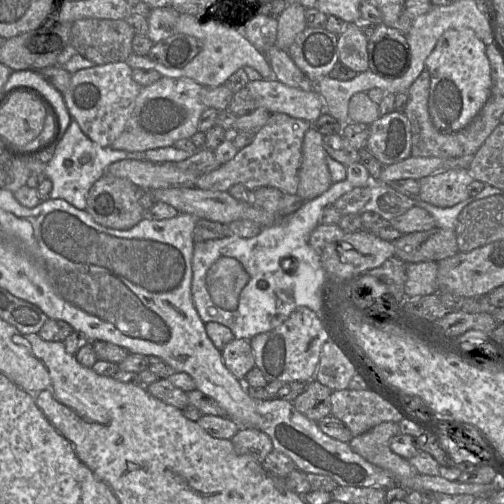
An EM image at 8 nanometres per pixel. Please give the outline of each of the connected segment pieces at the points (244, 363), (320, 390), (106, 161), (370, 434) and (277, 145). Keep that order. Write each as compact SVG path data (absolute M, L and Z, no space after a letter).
M234 338L221 350L225 366L244 382L248 371L255 366L251 342L245 338Z
M313 378L306 384L305 390L292 403L300 413L318 422L331 414L331 393L330 388Z
M72 119L62 140L55 148L53 158L46 164L46 178L53 184L50 199L63 199L79 210L86 210L87 194L91 186L103 176L108 166L123 159L141 160L141 155L99 146L91 141Z
M382 422L367 432L354 436L349 442L352 450L371 464L389 471L396 484L402 479L413 477L418 472L408 460L390 449L390 440L399 433L399 425L394 422Z
M284 113L271 114L249 145L238 150L230 161L200 176L195 187L202 190L228 191L233 185L242 184L252 191L260 187L273 187L287 194L296 194L302 161L302 142L311 126L312 123Z

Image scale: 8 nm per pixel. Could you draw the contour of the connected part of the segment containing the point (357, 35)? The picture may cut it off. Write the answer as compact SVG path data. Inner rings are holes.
M347 23L338 35L339 62L356 73L367 71L369 69L367 44L368 37L361 31L358 23Z

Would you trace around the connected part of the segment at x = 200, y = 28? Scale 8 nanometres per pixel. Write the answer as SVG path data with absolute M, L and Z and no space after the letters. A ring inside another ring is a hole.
M179 13L178 22L176 26L176 32L184 33L190 36L193 36L199 39L202 42L202 49L200 52L183 68L168 68L160 63L157 63L147 56L140 56L135 53L132 53L127 59L126 63L132 68L140 68L140 69L153 69L160 73L162 77L169 78L181 78L188 77L196 81L202 87L217 87L224 85L228 78L234 74L237 70L244 68L245 66L249 66L254 68L258 73L261 74L263 79L274 79L273 71L270 64L267 61L265 53L260 53L241 33L238 27L243 26L244 20L240 21L236 19L235 21L230 19L229 16L222 16L220 13L215 15L214 20L217 21L209 21L207 23L200 23L200 19L196 18L193 15L187 13Z

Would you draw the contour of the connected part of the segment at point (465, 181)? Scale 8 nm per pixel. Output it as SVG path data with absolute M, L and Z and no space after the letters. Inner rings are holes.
M466 168L437 172L418 180L418 199L440 208L452 207L470 197L468 186L473 180Z

